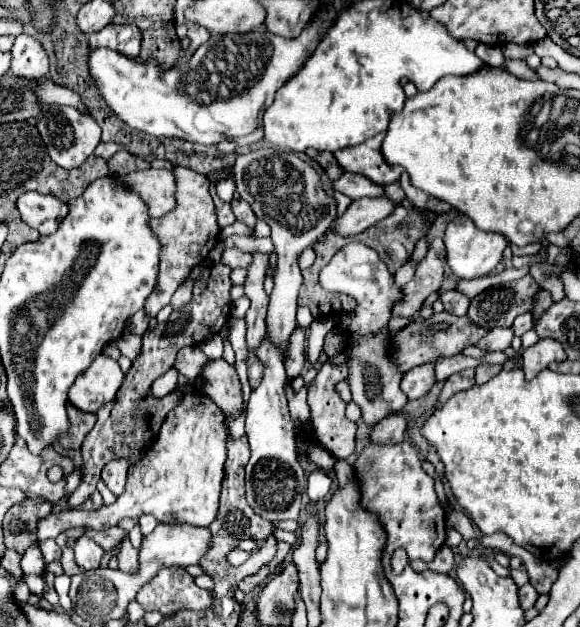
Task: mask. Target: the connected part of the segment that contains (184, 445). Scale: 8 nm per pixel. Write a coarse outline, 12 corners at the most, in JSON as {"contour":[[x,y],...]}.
{"contour":[[205,393],[165,417],[123,495],[39,519],[57,537],[143,513],[207,527],[227,425]]}

